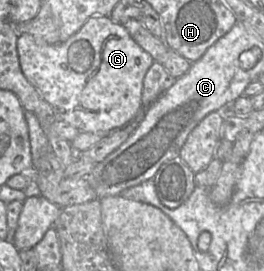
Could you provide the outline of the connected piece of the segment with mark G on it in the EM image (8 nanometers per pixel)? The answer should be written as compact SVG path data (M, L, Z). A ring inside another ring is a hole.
M107 16L89 18L79 31L66 42L46 44L30 34L20 34L17 52L21 70L26 79L50 104L58 120L81 133L113 133L133 121L142 107L142 91L145 75L155 62L131 37L127 29Z

